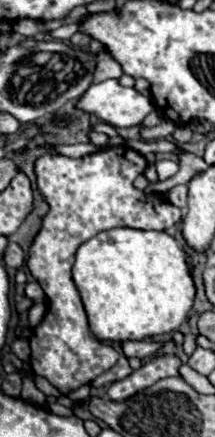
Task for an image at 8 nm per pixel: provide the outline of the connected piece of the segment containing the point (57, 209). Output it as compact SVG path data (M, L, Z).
M126 145L106 147L80 159L46 153L34 161L36 187L50 209L42 217L42 227L34 235L26 259L30 275L48 297L48 311L42 323L32 329L30 365L36 375L46 377L62 395L90 385L120 357L112 345L98 341L88 329L86 311L70 275L76 249L104 229L134 227L164 231L182 219L182 211L160 193L144 193L134 187L134 179L146 165L144 155Z

